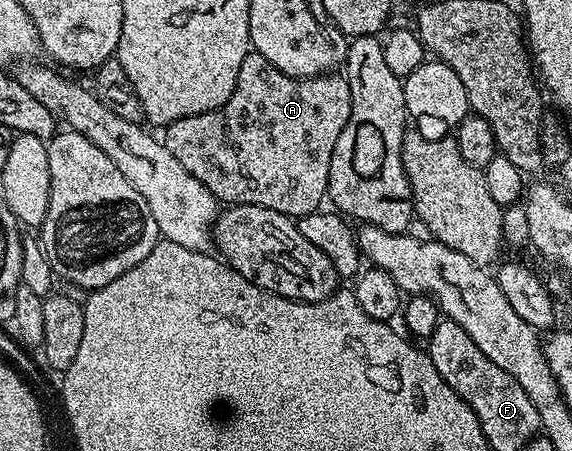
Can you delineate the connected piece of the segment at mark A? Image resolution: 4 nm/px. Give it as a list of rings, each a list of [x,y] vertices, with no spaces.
[[[251,50],[250,54],[244,57],[244,65],[240,65],[240,77],[236,81],[236,89],[232,93],[232,97],[228,97],[226,104],[215,111],[184,117],[180,121],[170,124],[165,128],[164,142],[172,153],[172,157],[176,157],[176,161],[180,161],[180,165],[184,165],[184,169],[188,169],[188,173],[192,173],[192,177],[196,177],[196,181],[200,181],[200,185],[204,185],[204,189],[208,189],[208,193],[212,193],[219,204],[263,206],[265,209],[274,209],[278,213],[289,215],[291,219],[297,221],[302,216],[311,215],[313,211],[319,210],[323,206],[330,185],[332,149],[336,149],[336,141],[340,137],[340,133],[344,133],[344,125],[348,125],[348,117],[351,113],[352,97],[345,74],[327,73],[314,75],[310,79],[294,79],[290,75],[280,73],[280,69],[276,69],[276,65],[269,63],[258,51]]]

